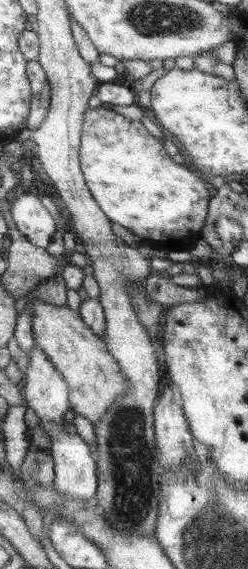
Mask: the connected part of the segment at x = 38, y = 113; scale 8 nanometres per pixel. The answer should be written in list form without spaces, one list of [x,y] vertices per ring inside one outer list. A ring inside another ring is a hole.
[[[30,61],[27,64],[29,80],[33,86],[33,100],[30,104],[30,114],[27,119],[27,129],[31,132],[42,125],[50,105],[51,88],[45,75],[44,68],[39,61]]]

